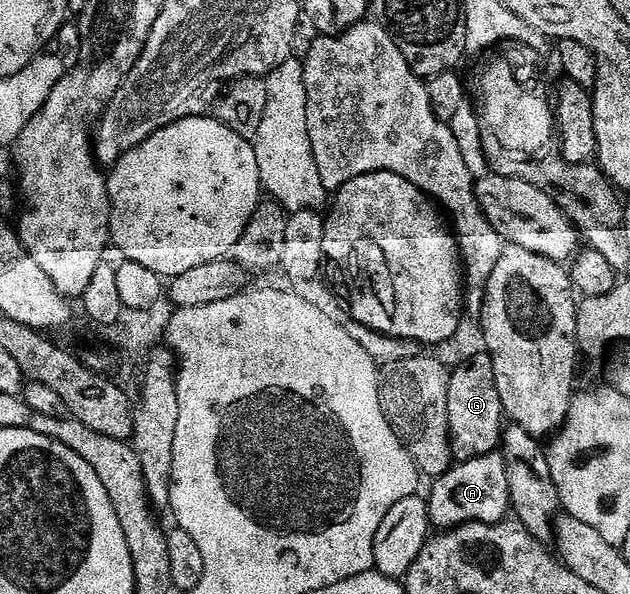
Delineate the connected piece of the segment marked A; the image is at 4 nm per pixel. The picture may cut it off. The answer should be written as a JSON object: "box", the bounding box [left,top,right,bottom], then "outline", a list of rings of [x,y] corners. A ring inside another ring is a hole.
{"box":[427,450,510,531],"outline":[[[500,450],[487,453],[483,457],[469,459],[465,463],[457,463],[449,472],[432,480],[427,502],[429,504],[429,522],[441,531],[451,531],[454,527],[462,527],[464,523],[503,523],[510,514],[509,490],[507,489],[507,467],[503,465]]]}

